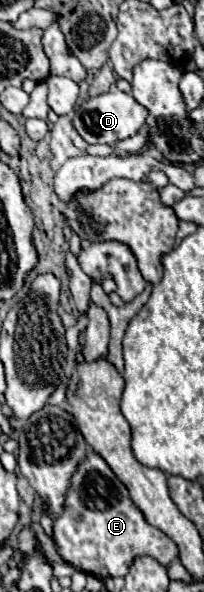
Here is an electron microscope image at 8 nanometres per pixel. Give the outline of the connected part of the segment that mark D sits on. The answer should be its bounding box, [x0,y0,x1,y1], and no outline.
[74,90,148,144]

